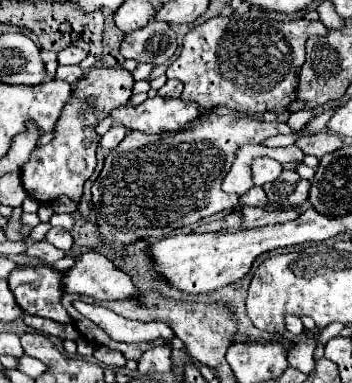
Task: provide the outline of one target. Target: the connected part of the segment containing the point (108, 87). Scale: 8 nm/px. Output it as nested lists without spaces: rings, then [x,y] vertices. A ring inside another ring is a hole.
[[[89,69],[81,81],[75,85],[71,99],[65,103],[57,123],[55,123],[55,137],[43,145],[31,151],[29,163],[21,167],[21,183],[31,199],[37,203],[53,203],[61,195],[67,195],[75,203],[81,201],[83,185],[93,175],[97,167],[97,143],[99,135],[95,133],[95,127],[101,119],[105,119],[113,109],[125,105],[131,97],[133,89],[133,75],[125,69]]]

